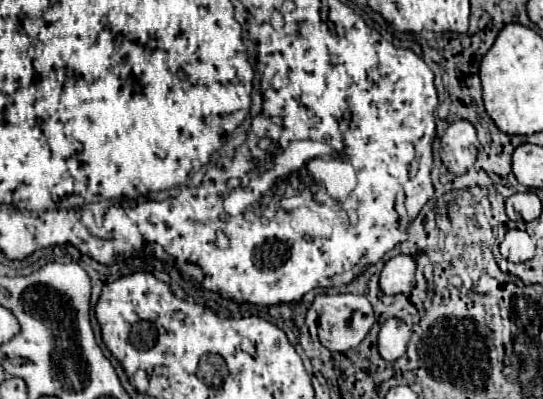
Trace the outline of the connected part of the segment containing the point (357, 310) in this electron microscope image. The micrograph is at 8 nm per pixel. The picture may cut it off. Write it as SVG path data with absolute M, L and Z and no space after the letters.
M321 294L321 296L315 296L307 312L305 324L309 326L311 334L317 334L319 342L325 348L335 352L345 352L361 344L361 340L367 336L367 332L375 324L375 316L373 316L373 308L369 300L361 294L335 294L335 296Z

